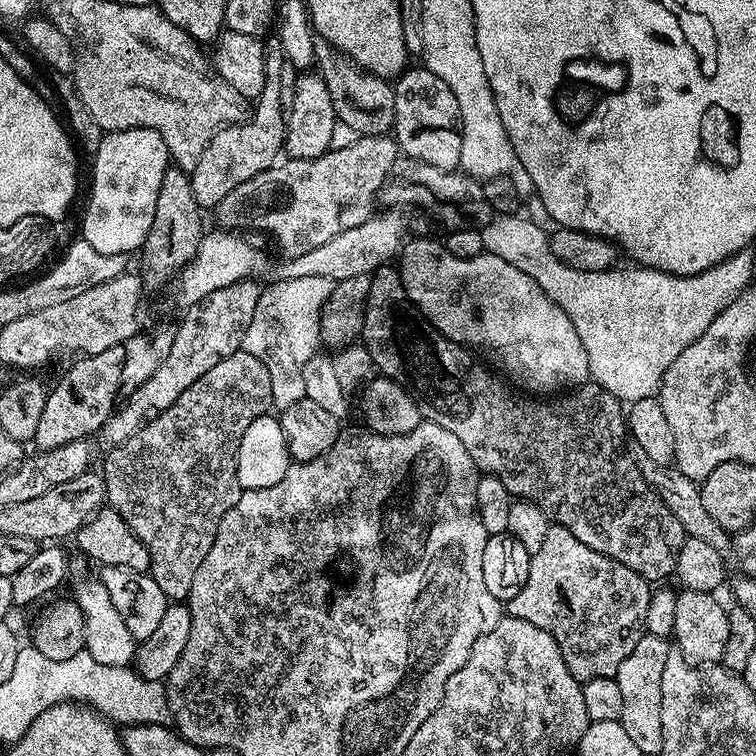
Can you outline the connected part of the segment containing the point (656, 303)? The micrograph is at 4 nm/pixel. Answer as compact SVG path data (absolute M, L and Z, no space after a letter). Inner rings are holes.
M524 214L493 215L492 221L483 225L482 231L485 253L502 258L522 270L523 274L528 274L569 316L589 359L591 383L602 386L602 390L610 390L610 394L614 394L614 398L618 398L625 406L642 398L659 397L662 378L666 370L670 370L674 358L678 358L678 354L682 354L690 342L698 342L698 338L702 338L702 333L710 327L710 322L714 322L714 318L718 318L718 314L722 314L730 302L738 299L754 280L752 256L748 250L727 256L722 262L710 266L710 270L693 276L675 276L663 272L661 268L643 266L617 266L607 268L604 272L587 272L563 264L554 254L549 233L544 233Z

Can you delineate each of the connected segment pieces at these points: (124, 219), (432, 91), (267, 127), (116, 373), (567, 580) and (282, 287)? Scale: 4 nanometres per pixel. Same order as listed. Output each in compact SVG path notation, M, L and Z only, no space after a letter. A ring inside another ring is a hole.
M152 128L118 130L103 138L92 160L92 189L88 192L79 235L90 242L98 254L128 256L143 248L146 234L150 234L158 189L162 186L162 174L170 166L170 157L162 134Z
M409 67L394 80L394 114L396 127L394 139L397 149L407 159L426 162L426 166L438 166L438 170L451 172L460 168L462 158L462 134L460 111L450 86L428 68Z
M272 38L264 44L264 61L266 62L265 82L262 94L254 102L253 110L243 122L228 124L202 150L202 158L198 158L198 166L190 170L192 177L192 193L201 209L215 210L218 202L234 190L234 186L247 186L255 181L262 170L277 163L284 147L284 125L286 109L282 106L282 90L279 82L279 68L284 62L284 51L280 41Z
M123 344L110 346L99 354L80 356L60 376L56 385L48 388L46 406L38 422L38 430L31 443L41 452L58 450L66 442L95 437L96 432L111 418L121 395L122 362L126 362Z
M552 524L546 530L541 548L532 553L526 586L507 600L506 612L514 618L522 618L522 622L538 626L538 630L549 632L554 642L558 642L558 650L562 650L562 658L576 680L615 677L618 666L622 666L622 658L626 658L626 654L630 654L630 650L634 650L646 635L647 628L644 627L652 608L652 592L648 588L651 588L649 581L643 580L634 570L611 560L606 554L598 554L598 550L590 550L586 542L578 542L578 538L561 524Z
M290 278L269 283L261 291L258 298L258 308L254 310L254 318L250 318L250 326L244 335L243 351L254 354L266 371L270 373L270 394L273 405L283 410L294 406L294 402L305 399L306 381L302 378L302 370L306 370L306 362L317 355L321 347L320 342L320 311L330 298L330 290L333 286L330 278Z

